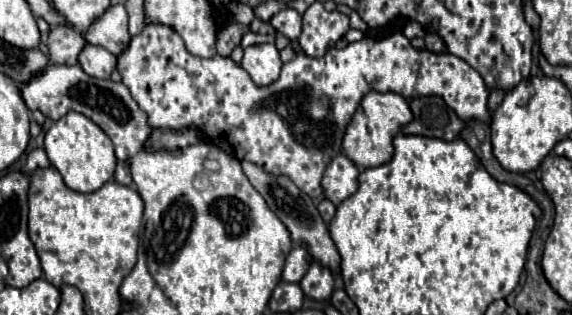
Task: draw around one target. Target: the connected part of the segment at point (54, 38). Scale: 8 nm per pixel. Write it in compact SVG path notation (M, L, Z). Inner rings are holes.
M57 25L51 29L47 45L49 45L53 63L73 65L73 63L77 63L77 57L81 53L81 49L87 45L87 41L75 29L71 29L67 25Z

